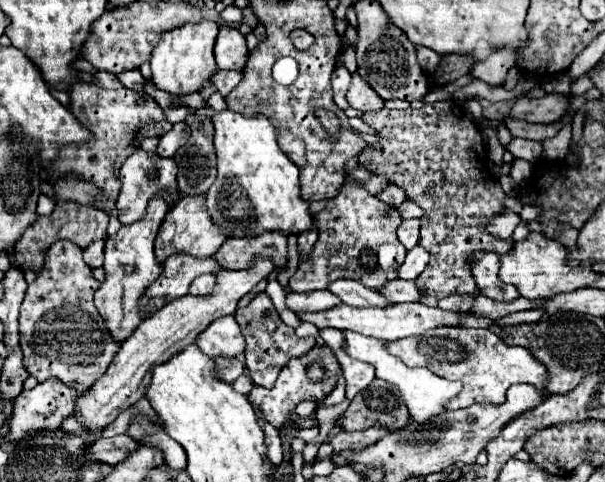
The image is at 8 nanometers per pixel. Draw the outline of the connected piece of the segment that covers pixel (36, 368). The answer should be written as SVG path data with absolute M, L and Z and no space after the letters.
M57 241L47 251L45 267L29 285L19 313L23 363L37 381L55 377L77 391L85 391L107 371L119 351L119 343L107 331L105 319L93 303L93 293L99 285L91 275L91 267L83 263L81 249L75 243Z

